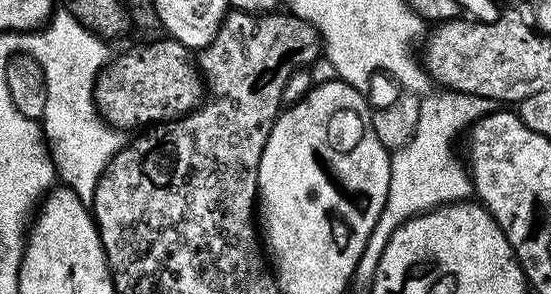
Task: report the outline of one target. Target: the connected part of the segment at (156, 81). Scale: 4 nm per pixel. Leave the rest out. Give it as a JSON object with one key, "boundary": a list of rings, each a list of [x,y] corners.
{"boundary":[[[162,39],[131,48],[116,60],[114,57],[97,78],[95,109],[112,128],[143,130],[148,126],[163,126],[187,116],[203,103],[205,85],[192,49],[176,40]]]}

